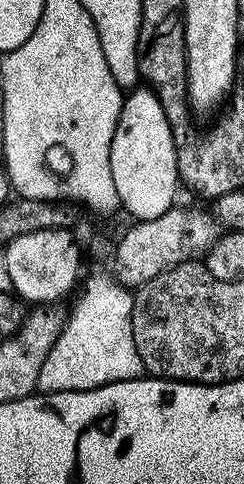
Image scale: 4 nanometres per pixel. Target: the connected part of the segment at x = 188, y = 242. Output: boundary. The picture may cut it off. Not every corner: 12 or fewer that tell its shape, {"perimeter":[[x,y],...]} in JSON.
{"perimeter":[[173,208],[133,221],[115,243],[129,288],[203,255],[216,218]]}

